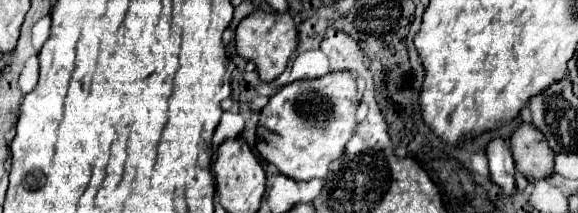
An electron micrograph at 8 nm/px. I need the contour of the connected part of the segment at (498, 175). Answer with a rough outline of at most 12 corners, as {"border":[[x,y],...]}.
{"border":[[507,140],[485,148],[489,172],[505,194],[515,190],[515,162]]}

